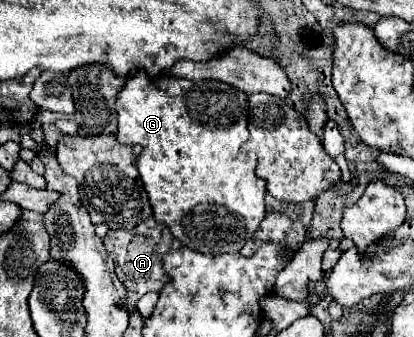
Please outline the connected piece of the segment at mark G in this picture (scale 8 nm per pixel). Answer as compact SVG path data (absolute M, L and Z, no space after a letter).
M137 70L117 96L117 114L119 143L143 146L137 158L137 170L149 194L155 220L167 224L171 234L195 252L211 256L239 252L243 244L255 236L265 218L267 192L267 182L255 174L256 153L241 152L249 140L249 94L219 80L189 82L177 76L149 78L147 72Z

